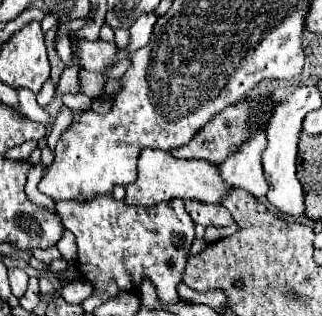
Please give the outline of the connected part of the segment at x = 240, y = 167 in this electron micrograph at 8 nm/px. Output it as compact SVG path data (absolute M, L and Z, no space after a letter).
M264 130L252 132L252 140L242 144L238 154L230 154L222 162L220 166L222 180L234 188L246 190L256 200L262 198L268 188L260 164L260 156L264 148L266 148L266 132Z

